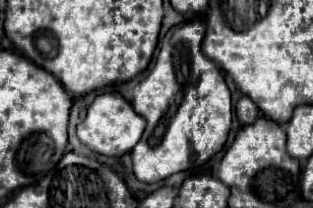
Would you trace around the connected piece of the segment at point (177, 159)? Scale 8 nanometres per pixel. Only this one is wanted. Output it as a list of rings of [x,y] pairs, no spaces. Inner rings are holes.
[[[186,22],[178,27],[180,29],[176,28],[172,35],[174,44],[179,41],[188,44],[191,53],[190,75],[198,76],[195,82],[190,82],[186,87],[184,99],[182,99],[176,115],[172,117],[160,145],[154,149],[148,149],[144,153],[138,147],[132,149],[134,175],[144,183],[158,183],[178,171],[200,167],[202,163],[206,163],[214,153],[218,153],[224,147],[233,119],[233,105],[228,85],[215,63],[201,52],[206,31],[206,28],[202,27],[206,27],[205,23]]]

